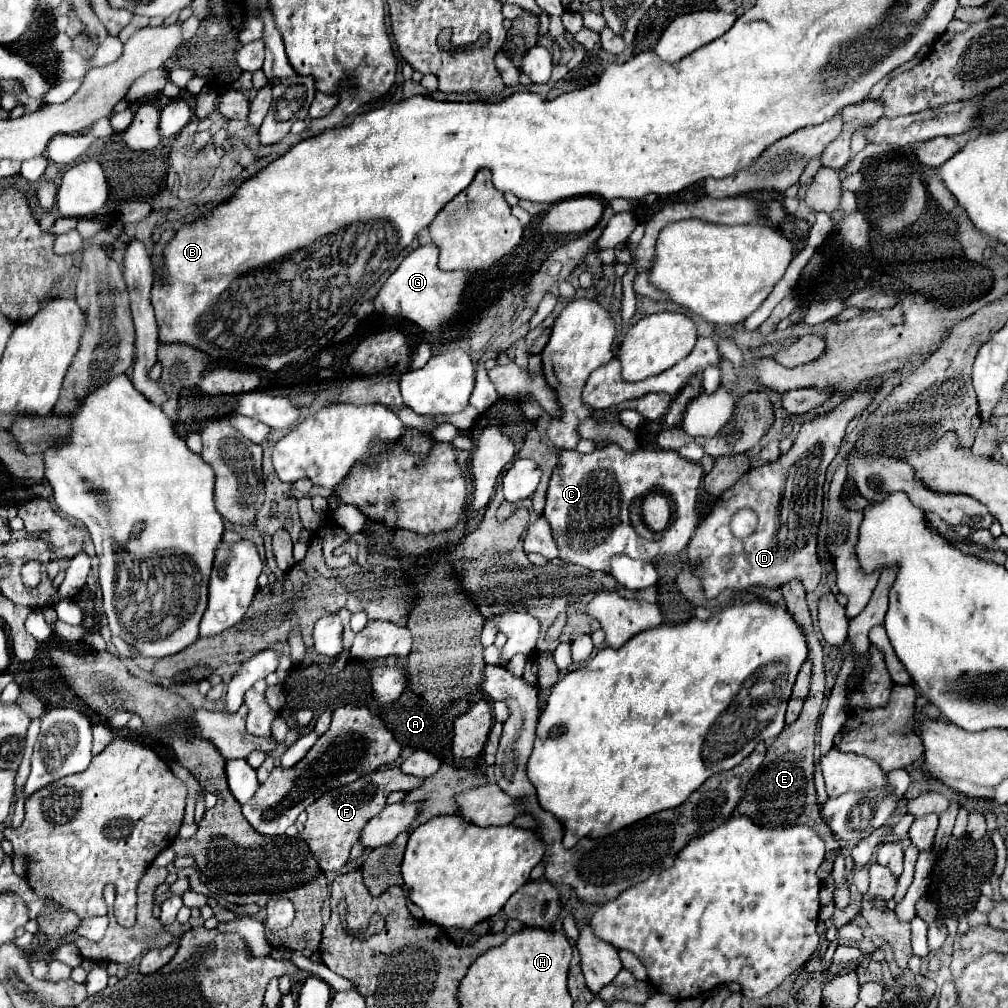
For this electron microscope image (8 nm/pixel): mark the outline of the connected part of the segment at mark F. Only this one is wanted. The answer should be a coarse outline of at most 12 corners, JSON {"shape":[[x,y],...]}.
{"shape":[[395,766],[307,806],[299,838],[321,870],[347,864],[361,828],[421,778]]}

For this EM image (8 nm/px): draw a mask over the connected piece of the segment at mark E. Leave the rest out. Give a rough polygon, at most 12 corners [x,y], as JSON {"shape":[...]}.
{"shape":[[801,582],[781,588],[813,664],[803,712],[767,748],[733,816],[815,826],[813,738],[825,678]]}

